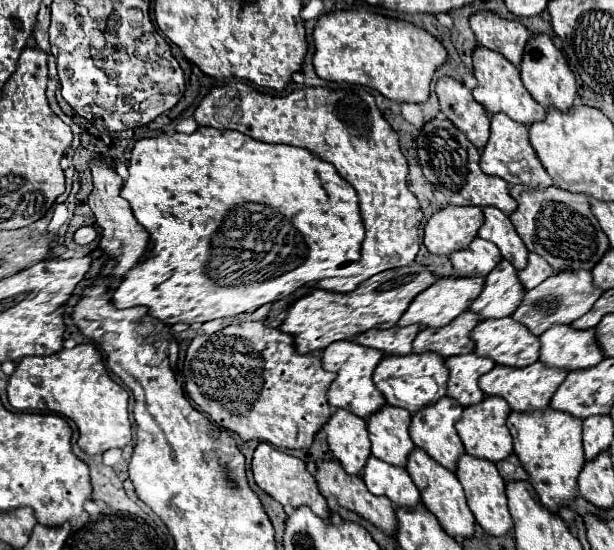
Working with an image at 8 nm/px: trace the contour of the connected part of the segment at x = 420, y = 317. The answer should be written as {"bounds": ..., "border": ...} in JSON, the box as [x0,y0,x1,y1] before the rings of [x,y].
{"bounds":[399,276,483,328],"border":[[[441,276],[437,278],[435,284],[431,284],[427,290],[417,294],[407,308],[407,312],[401,316],[399,326],[407,324],[421,324],[421,326],[431,326],[431,328],[441,328],[449,324],[455,316],[465,312],[471,302],[477,298],[477,294],[483,290],[483,276]]]}

